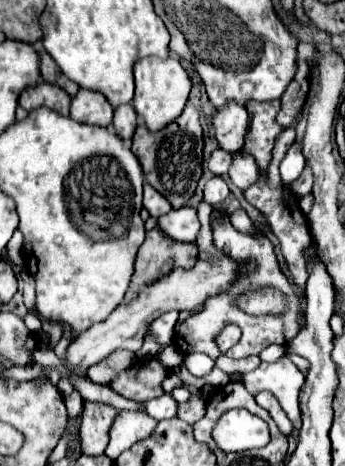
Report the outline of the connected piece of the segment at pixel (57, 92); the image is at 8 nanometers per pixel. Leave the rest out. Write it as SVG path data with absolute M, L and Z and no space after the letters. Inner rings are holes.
M38 82L34 88L28 88L20 94L20 106L26 110L26 112L32 112L36 108L50 108L62 116L68 116L70 112L70 96L58 88L58 86L52 86L52 84L46 84L46 82Z

